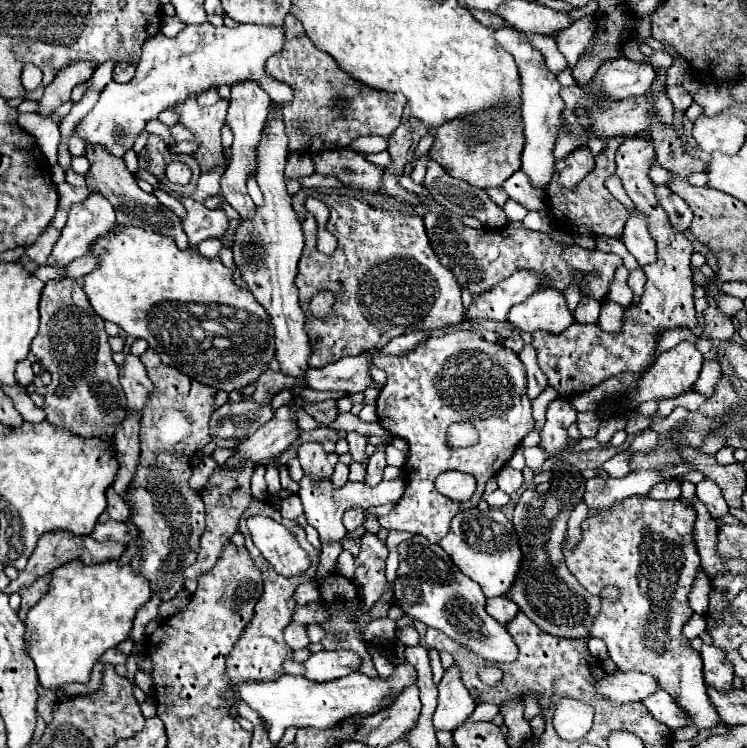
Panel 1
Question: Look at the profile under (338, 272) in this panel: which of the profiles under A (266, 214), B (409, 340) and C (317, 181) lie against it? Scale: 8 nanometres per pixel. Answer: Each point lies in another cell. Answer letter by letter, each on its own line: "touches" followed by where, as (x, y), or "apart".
A: touches (296, 285)
B: touches (402, 334)
C: touches (309, 188)

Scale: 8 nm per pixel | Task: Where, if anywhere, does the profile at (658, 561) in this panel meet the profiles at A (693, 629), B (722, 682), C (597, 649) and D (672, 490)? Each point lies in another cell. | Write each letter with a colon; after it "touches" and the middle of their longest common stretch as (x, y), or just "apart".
A: touches (682, 628)
B: touches (702, 669)
C: touches (604, 643)
D: touches (661, 499)

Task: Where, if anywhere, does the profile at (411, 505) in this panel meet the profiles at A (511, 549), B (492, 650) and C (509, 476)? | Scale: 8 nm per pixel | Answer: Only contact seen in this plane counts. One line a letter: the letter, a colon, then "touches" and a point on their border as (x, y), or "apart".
A: touches (452, 519)
B: touches (426, 538)
C: touches (499, 470)

